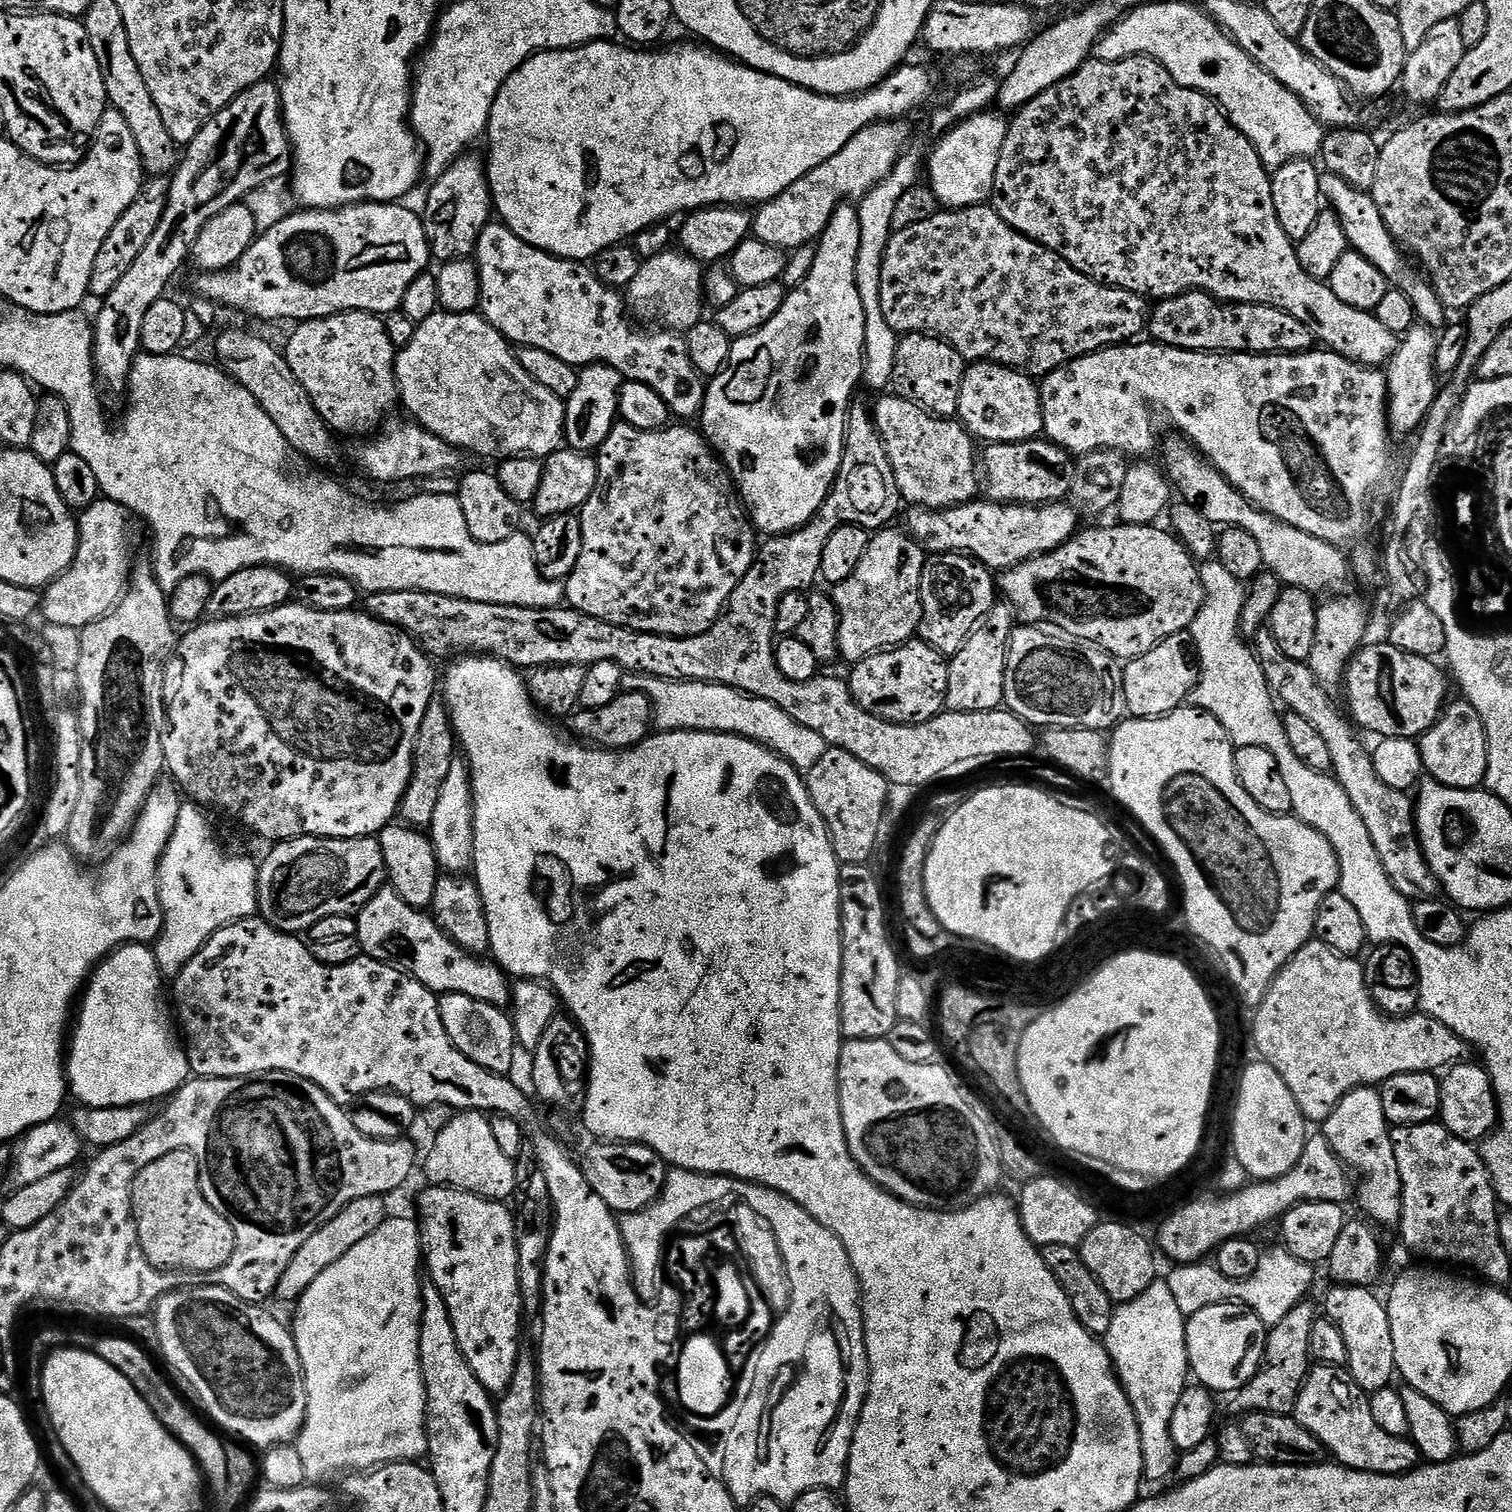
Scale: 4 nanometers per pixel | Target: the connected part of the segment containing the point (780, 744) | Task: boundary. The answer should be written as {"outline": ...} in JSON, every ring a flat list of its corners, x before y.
{"outline":[[628,674,624,678,623,691,641,692,652,699,652,718,661,732,732,732,747,740,758,742,763,748,777,752,789,760,801,774,809,772,829,748,822,734,806,730,786,710,774,706,757,696,748,696,725,684,703,684,697,680,662,680,659,676]]}

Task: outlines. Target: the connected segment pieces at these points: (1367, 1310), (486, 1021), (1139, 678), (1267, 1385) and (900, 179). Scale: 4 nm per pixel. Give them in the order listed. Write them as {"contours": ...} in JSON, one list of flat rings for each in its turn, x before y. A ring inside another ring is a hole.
{"contours":[[[1345,1284,1333,1287,1333,1292,1324,1300,1322,1312,1329,1320,1333,1320,1342,1330,1342,1339,1346,1341,1346,1354,1348,1355,1348,1373,1358,1382,1358,1386,1363,1392,1374,1393,1383,1388,1389,1387,1393,1383,1392,1379,1397,1379,1396,1371,1396,1334,1394,1331,1394,1320,1390,1315,1390,1308,1383,1304,1372,1288,1362,1286,1346,1286]],[[445,992,439,997,442,1026,446,1026,446,1034,450,1034,450,1042,470,1062,482,1066,499,1076,511,1073,512,1063,516,1060,518,1045,516,1031,512,1025,512,1017,503,1008,495,1008,493,1004,478,1002,474,998,466,998,466,994]],[[1191,631,1179,632,1166,638,1158,646,1154,646,1154,650,1127,661,1123,665,1123,670,1124,706,1129,717,1138,720,1153,720,1170,714,1175,708,1185,707,1186,701,1191,697,1200,677,1200,661,1196,658,1196,646,1192,643]],[[1305,1298,1295,1304,1282,1322,1267,1329,1268,1337,1264,1343,1262,1362,1254,1378,1250,1378,1250,1382,1246,1382,1246,1386,1234,1396,1241,1413,1267,1412,1274,1416,1291,1416,1295,1413,1298,1394,1313,1363,1310,1333,1314,1330,1314,1322,1318,1318,1318,1308,1310,1301,1311,1299]],[[909,147,897,160,894,170,861,197,857,205,859,214,859,248,858,258,855,260,855,280,858,282,858,292,862,299,863,314,866,319,866,336,863,346,863,374,861,381,867,388,870,387,877,392,885,391,890,385,893,376,894,358,896,357,899,344,898,333,890,326,882,311,881,302,881,266,882,258,885,257,886,246,894,231,892,219,896,216,896,207,900,199,916,184,916,179,921,179,922,169,926,160,916,148]]]}

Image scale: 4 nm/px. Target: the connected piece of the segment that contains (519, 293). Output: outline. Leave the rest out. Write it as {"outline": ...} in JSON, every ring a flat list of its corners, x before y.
{"outline":[[489,222,482,229,476,243,474,263,480,279,479,311,490,322,490,326,498,329,513,345,538,346,538,350,546,350,573,366,609,364,618,370,624,380,642,382,650,386,650,390,658,390,658,394,662,394,662,402,666,402,673,417,699,417,704,408,706,380,690,362,683,335,672,330,643,332,642,329,635,328,640,326,630,319,625,297,617,289,607,288,587,263,564,260,530,246,502,222]]}

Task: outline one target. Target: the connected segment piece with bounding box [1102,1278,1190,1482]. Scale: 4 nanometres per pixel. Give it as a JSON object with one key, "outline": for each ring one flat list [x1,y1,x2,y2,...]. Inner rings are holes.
{"outline":[[1157,1278,1133,1301,1115,1305,1109,1332,1102,1337,1110,1354,1116,1377,1132,1399,1142,1434,1142,1458,1145,1481,1164,1480,1176,1471,1178,1449,1170,1434,1174,1406,1190,1384,1186,1350,1186,1313,1178,1310,1178,1301,1170,1291,1167,1279]]}

